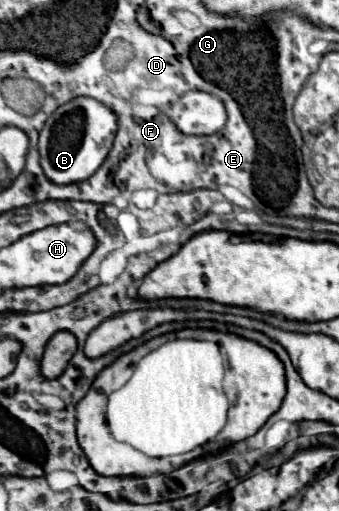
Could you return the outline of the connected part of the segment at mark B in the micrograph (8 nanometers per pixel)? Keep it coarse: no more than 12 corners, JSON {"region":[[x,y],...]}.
{"region":[[78,96],[38,140],[54,184],[90,178],[108,156],[116,112]]}

